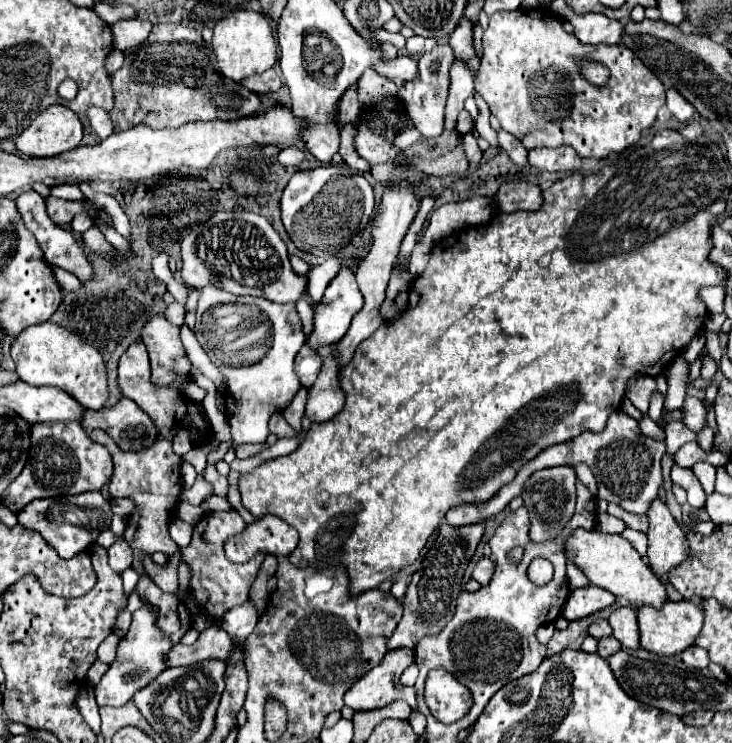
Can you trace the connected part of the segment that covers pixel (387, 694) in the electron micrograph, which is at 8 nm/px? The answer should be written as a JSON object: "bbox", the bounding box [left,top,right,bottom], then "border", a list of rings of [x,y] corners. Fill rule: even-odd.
{"bbox":[344,649,418,711],"border":[[[398,649],[398,651],[388,651],[378,663],[378,667],[370,669],[364,677],[360,677],[344,695],[344,705],[348,705],[354,711],[370,711],[370,709],[380,709],[388,705],[394,699],[406,701],[414,711],[418,711],[418,701],[416,701],[416,689],[414,687],[404,687],[400,685],[400,675],[402,671],[414,663],[414,651],[412,649]]]}

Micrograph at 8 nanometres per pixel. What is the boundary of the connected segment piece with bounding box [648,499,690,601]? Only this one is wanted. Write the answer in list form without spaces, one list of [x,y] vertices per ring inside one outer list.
[[[656,499],[648,509],[648,565],[652,573],[666,585],[670,601],[682,601],[682,595],[670,587],[668,573],[688,557],[688,539],[668,507]]]

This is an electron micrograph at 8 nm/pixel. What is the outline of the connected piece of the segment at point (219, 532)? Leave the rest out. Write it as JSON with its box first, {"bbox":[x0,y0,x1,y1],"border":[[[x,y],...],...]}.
{"bbox":[180,511,266,621],"border":[[[220,511],[220,513],[206,513],[196,525],[194,525],[194,535],[192,535],[192,541],[186,549],[180,549],[180,561],[186,563],[190,567],[190,593],[192,597],[196,599],[198,607],[208,613],[212,619],[220,621],[226,611],[246,603],[248,599],[248,589],[252,585],[252,581],[256,579],[258,575],[258,569],[260,569],[260,563],[266,555],[256,555],[254,561],[250,563],[244,563],[244,565],[236,565],[236,563],[230,563],[226,557],[224,557],[224,541],[230,537],[230,535],[236,535],[240,533],[242,529],[246,527],[244,519],[236,513],[236,511]]]}

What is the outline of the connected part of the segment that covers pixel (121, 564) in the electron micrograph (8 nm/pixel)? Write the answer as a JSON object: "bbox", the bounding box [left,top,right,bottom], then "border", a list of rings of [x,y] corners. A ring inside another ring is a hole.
{"bbox":[108,539,132,573],"border":[[[118,539],[110,549],[108,549],[108,563],[116,573],[122,573],[132,565],[132,551],[126,539]]]}

